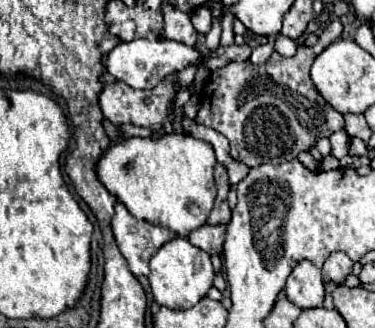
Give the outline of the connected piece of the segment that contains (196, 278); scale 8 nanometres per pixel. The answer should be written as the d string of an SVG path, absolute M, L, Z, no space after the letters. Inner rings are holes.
M176 237L158 249L158 253L150 259L150 275L148 275L154 301L168 309L190 309L198 301L206 297L214 281L214 267L210 263L210 255L198 247L194 247L188 239Z

